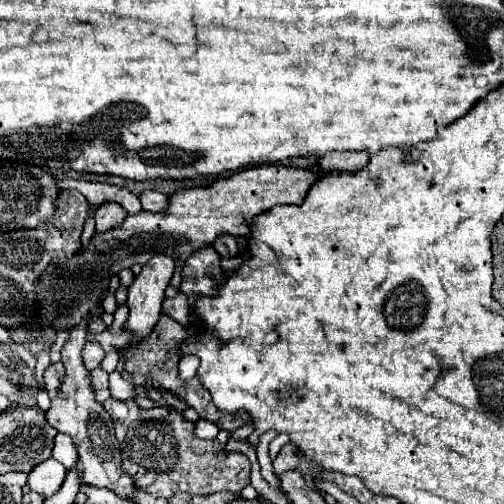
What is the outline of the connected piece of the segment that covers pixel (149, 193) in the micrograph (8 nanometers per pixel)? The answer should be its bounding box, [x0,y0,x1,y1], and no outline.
[139,190,167,212]

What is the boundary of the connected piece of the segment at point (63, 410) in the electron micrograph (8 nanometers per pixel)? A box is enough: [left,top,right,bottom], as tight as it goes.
[45,320,137,498]

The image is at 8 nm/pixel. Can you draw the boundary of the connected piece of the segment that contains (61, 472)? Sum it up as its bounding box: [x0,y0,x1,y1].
[27,458,67,498]

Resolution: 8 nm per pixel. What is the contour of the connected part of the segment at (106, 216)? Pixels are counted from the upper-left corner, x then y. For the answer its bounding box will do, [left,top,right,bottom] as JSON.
[95,202,127,232]

